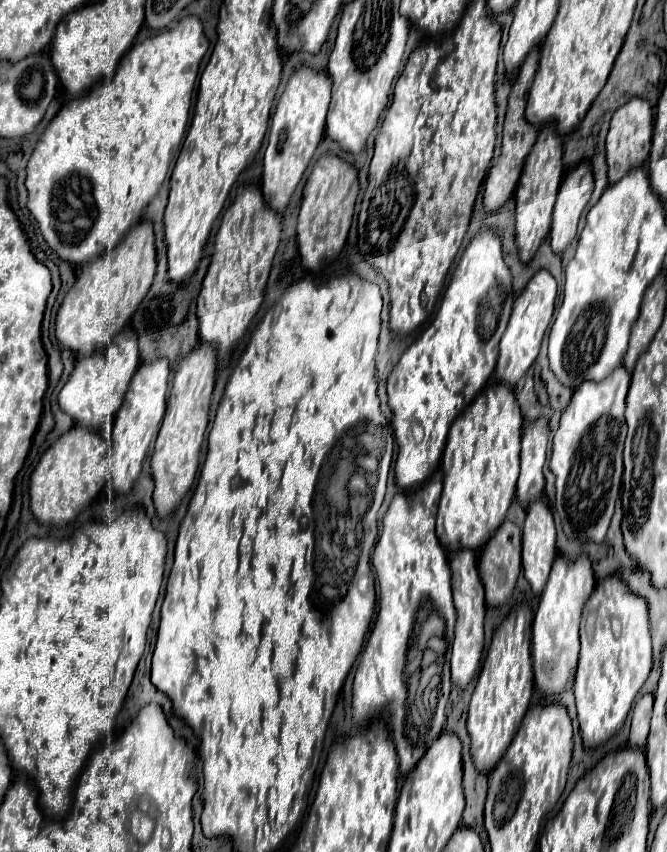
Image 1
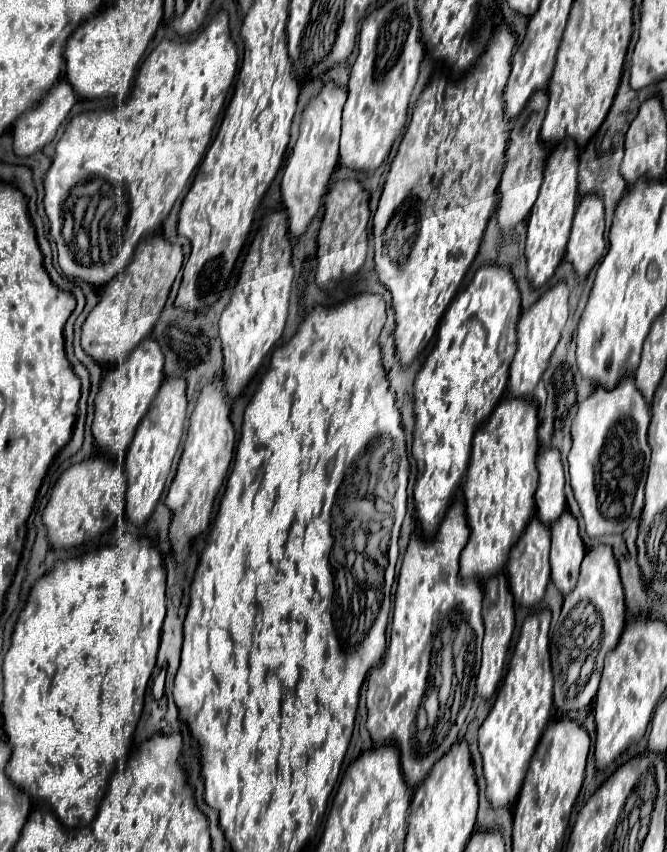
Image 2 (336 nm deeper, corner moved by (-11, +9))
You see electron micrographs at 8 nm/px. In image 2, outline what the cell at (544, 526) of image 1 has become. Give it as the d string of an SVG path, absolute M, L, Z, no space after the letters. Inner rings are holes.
M565 511L551 525L551 581L563 595L575 589L583 557L585 545L579 537L577 519Z

